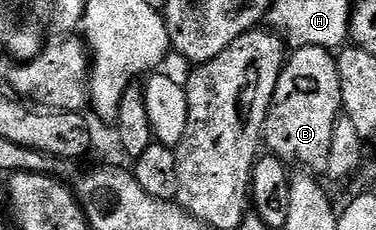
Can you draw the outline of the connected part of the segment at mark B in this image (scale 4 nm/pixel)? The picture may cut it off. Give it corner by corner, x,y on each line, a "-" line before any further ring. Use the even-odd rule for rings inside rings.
296,48
287,57
272,105
264,123
263,147
289,166
305,164
305,169
327,169
330,144
334,142
334,126
344,107
342,78
336,56
327,48
-
292,53
293,56
292,56

